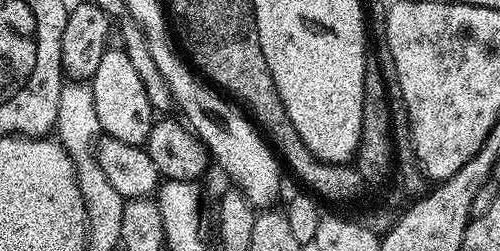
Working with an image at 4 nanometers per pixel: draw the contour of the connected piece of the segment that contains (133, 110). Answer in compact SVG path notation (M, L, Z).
M107 48L105 55L101 55L101 64L91 77L89 86L102 132L121 143L146 146L149 131L157 120L157 113L151 108L149 95L145 95L145 87L124 49Z

